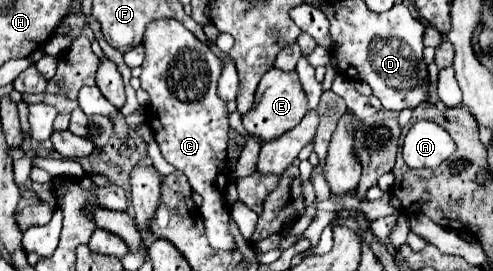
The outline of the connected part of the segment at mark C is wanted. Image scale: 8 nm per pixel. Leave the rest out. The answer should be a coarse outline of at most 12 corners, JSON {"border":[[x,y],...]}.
{"border":[[173,18],[145,30],[141,88],[161,154],[227,232],[223,64]]}

